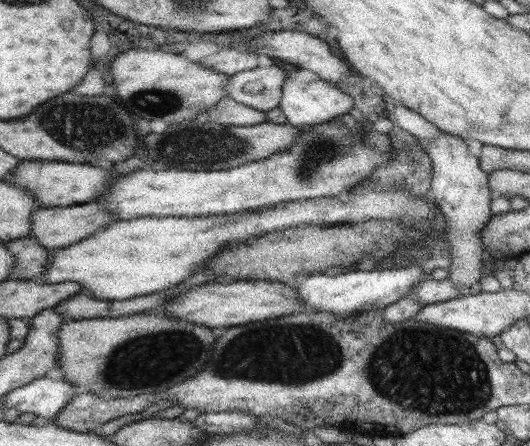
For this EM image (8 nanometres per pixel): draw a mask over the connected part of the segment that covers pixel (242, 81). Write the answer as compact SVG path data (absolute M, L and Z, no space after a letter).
M274 64L238 71L225 82L225 94L235 102L266 112L278 107L282 81L287 75L287 71Z

